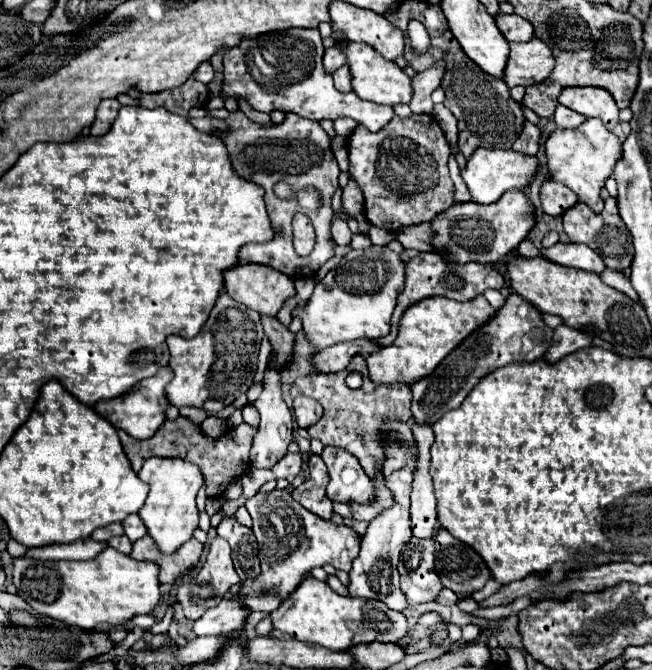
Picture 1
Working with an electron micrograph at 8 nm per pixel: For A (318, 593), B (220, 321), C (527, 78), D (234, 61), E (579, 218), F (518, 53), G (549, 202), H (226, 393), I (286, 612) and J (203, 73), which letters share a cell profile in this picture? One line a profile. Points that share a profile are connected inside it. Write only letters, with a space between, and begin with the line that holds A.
A I
B H
C F
D
E
G
J

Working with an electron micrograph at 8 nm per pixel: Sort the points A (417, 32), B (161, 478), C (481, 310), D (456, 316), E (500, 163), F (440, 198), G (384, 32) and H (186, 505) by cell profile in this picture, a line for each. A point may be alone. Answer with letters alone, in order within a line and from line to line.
A
B H
C D
E
F
G

